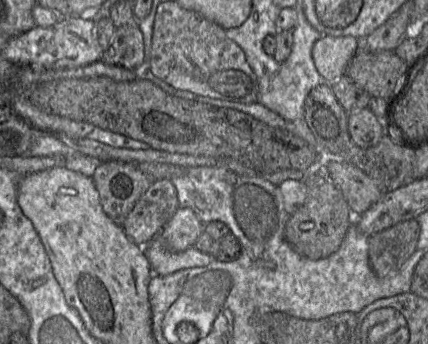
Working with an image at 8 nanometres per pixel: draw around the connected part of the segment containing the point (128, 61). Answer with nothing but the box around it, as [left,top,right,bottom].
[101,25,146,70]

